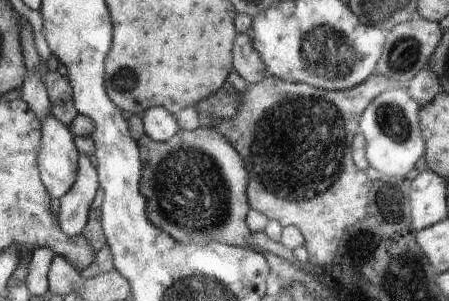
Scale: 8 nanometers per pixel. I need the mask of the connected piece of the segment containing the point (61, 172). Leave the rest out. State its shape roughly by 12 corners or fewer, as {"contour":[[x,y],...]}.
{"contour":[[51,113],[42,125],[40,178],[52,199],[74,186],[80,153]]}

